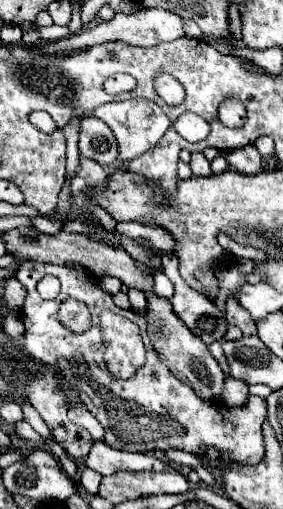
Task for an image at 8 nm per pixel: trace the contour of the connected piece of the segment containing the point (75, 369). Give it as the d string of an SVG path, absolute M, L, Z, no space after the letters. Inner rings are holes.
M24 261L22 267L18 269L16 273L16 279L26 287L26 301L22 305L22 321L26 325L26 331L24 331L24 337L22 337L22 343L24 343L24 349L32 355L32 359L36 359L38 363L42 365L50 365L54 367L56 371L60 371L62 379L70 385L70 389L74 389L78 395L80 395L80 401L86 405L86 409L100 421L100 425L104 427L104 443L108 443L108 447L112 449L124 449L124 451L134 451L134 453L148 453L148 451L158 451L158 449L182 449L182 451L188 451L188 453L196 453L196 455L202 455L202 451L206 447L216 447L220 451L224 451L224 465L230 465L230 463L244 463L244 465L256 465L262 461L264 457L264 435L262 435L262 423L266 421L266 399L260 399L260 397L254 397L250 395L248 403L244 407L238 407L238 409L230 409L230 407L222 407L218 403L210 403L210 401L204 401L200 399L188 385L180 383L170 371L168 371L168 365L164 363L164 355L160 355L154 347L152 347L152 341L148 339L146 335L146 317L139 315L131 309L120 309L120 315L124 315L127 319L134 321L140 329L141 337L144 337L144 343L146 343L146 365L130 379L116 379L102 361L96 361L96 359L102 359L102 335L100 335L100 327L96 323L96 317L100 315L102 309L112 309L114 301L112 301L112 295L108 295L106 291L100 289L98 285L98 279L94 275L88 275L86 271L76 271L72 267L64 267L64 265L46 265L46 263L36 263L36 261ZM44 275L54 275L60 279L62 283L62 291L58 295L58 299L52 299L52 301L42 301L42 297L38 295L36 291L36 285L38 281L44 277ZM62 297L74 297L74 299L80 299L88 305L90 313L92 313L92 327L84 333L72 333L72 331L66 331L64 325L60 325L60 319L58 319L58 309L60 309L60 301Z

